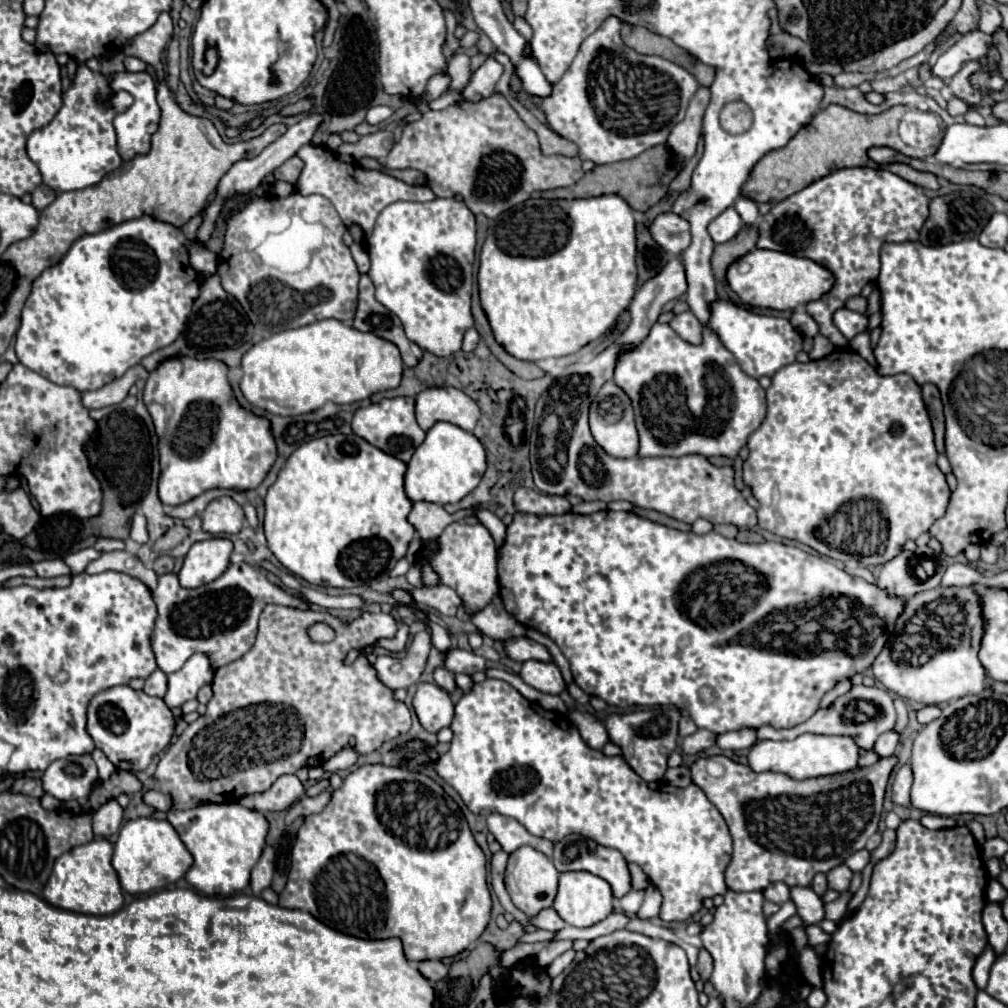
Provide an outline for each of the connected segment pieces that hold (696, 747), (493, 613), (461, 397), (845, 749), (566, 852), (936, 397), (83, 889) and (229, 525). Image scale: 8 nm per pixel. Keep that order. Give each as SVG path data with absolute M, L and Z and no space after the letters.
M698 730L698 732L690 734L690 736L686 736L682 740L680 748L682 748L684 754L698 754L698 752L702 752L702 750L714 746L714 744L716 744L716 734L714 732L710 732L710 730Z
M496 596L496 600L490 602L486 608L482 608L480 612L472 614L470 620L482 634L486 634L494 640L508 640L510 636L526 634L526 628L522 624L518 624L518 620L514 620L514 616L510 616L504 610L500 596Z
M426 388L416 396L416 420L422 430L430 430L440 420L474 430L478 418L478 404L458 388Z
M802 734L794 740L760 740L750 748L748 764L754 772L780 772L794 780L844 774L858 766L858 746L850 736L818 736L818 734Z
M570 834L566 838L562 838L560 842L554 844L554 856L552 856L554 866L558 868L558 872L568 872L568 870L586 870L592 872L600 878L604 878L612 888L614 888L614 896L622 898L624 894L628 894L632 890L630 886L630 872L628 872L628 864L624 860L624 856L614 850L614 848L606 848L596 844L594 840L588 840L584 836L578 834Z
M924 384L922 386L922 396L924 396L924 404L928 408L930 420L932 420L934 438L936 438L936 450L940 454L944 454L944 412L942 412L940 392L938 392L938 388L934 384Z
M94 838L88 844L76 846L70 852L62 854L54 870L44 886L42 896L46 902L72 910L72 912L82 912L82 914L110 914L118 912L124 904L124 894L120 888L120 880L116 870L112 868L112 844L106 838Z
M230 496L212 500L202 512L202 528L210 534L238 534L242 530L244 510Z

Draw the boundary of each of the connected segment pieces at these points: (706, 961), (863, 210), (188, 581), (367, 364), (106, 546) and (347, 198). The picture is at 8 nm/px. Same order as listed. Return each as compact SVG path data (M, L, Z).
M706 948L700 950L700 956L698 956L698 972L702 976L702 982L706 982L712 974L712 956Z
M862 166L862 168L836 170L830 176L796 192L794 196L788 196L786 200L774 204L772 210L766 216L762 216L758 224L758 232L760 232L758 248L768 248L768 250L778 250L778 252L788 252L788 254L796 254L802 258L810 258L832 272L834 286L826 294L822 294L818 300L810 300L806 304L806 312L818 324L820 334L826 336L834 346L842 348L842 346L848 346L850 340L844 338L838 332L838 328L834 328L832 314L838 308L842 308L848 298L858 296L864 284L876 282L878 272L880 272L880 248L884 242L918 240L918 230L922 228L928 216L928 204L930 200L924 196L922 188L918 188L916 184L884 168Z
M208 538L196 542L184 558L182 570L178 572L184 588L198 588L216 580L230 564L232 542L228 538Z
M320 320L318 324L308 324L290 332L278 332L266 340L260 340L242 356L240 366L244 372L240 380L244 398L252 406L276 416L298 416L302 412L312 412L326 402L352 404L376 392L396 388L402 378L402 358L398 356L398 348L394 348L394 344L374 336L372 332L358 332L356 328L344 326L338 320Z
M99 538L94 547L101 552L109 552L114 550L124 550L125 544L122 540Z
M304 144L298 150L298 156L304 160L304 170L298 178L298 192L308 196L308 194L320 194L326 196L338 216L342 218L342 222L346 226L352 224L360 224L366 232L366 236L370 236L370 228L374 226L374 220L378 218L378 214L382 212L382 208L386 208L392 202L398 200L416 200L416 202L430 202L434 200L434 192L428 186L408 186L402 184L402 180L396 180L384 172L376 172L376 170L364 170L360 166L352 166L352 164L342 164L332 150L328 150L326 146L312 146L312 144Z

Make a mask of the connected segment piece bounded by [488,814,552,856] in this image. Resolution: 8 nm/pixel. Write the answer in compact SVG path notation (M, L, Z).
M490 814L488 816L488 830L494 834L494 838L500 842L504 852L514 852L520 846L528 844L540 852L544 852L546 856L552 854L552 842L546 838L538 838L534 834L530 834L518 820L502 816L502 814Z

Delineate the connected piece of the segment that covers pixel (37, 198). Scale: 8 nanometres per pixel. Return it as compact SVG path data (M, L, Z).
M40 184L34 192L32 192L32 206L36 210L44 210L52 200L56 198L56 192L52 188L48 188L46 184Z

